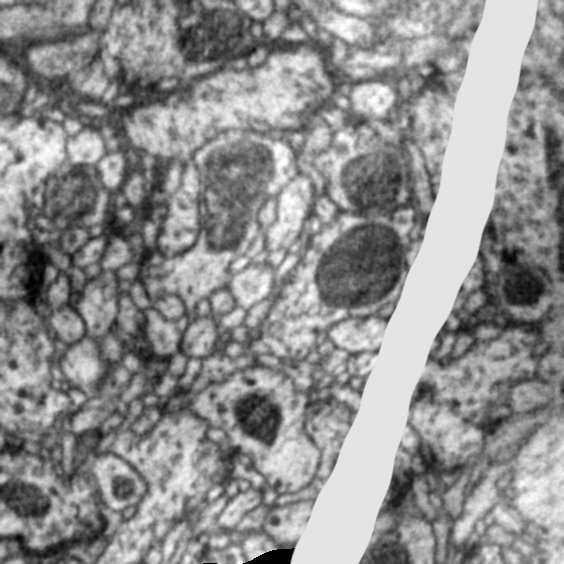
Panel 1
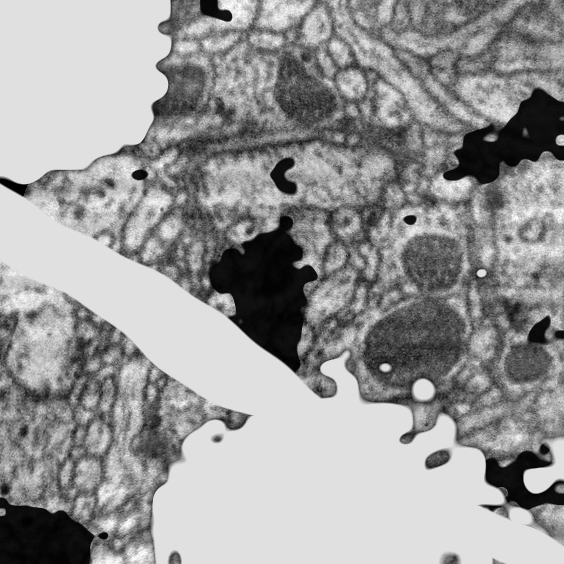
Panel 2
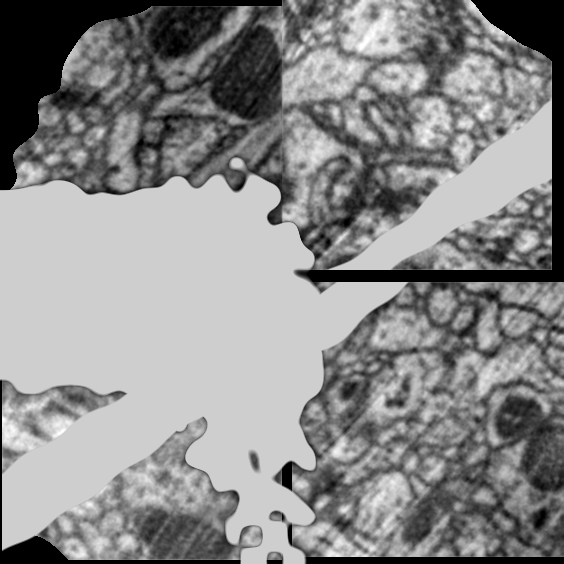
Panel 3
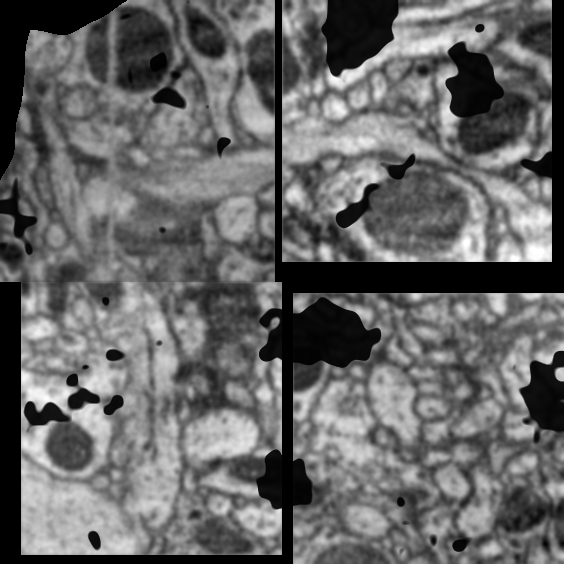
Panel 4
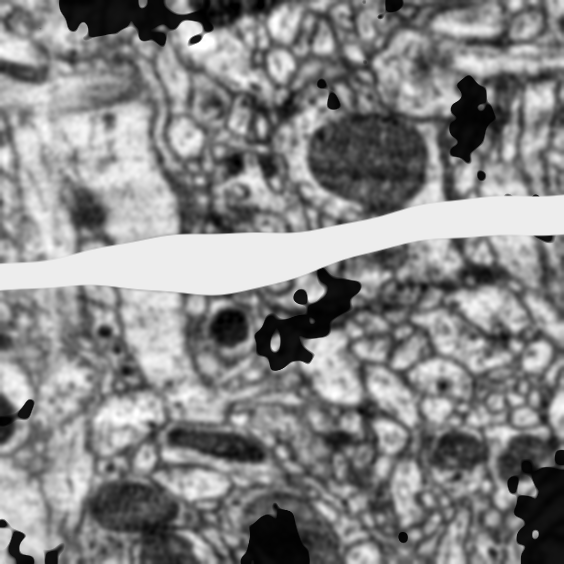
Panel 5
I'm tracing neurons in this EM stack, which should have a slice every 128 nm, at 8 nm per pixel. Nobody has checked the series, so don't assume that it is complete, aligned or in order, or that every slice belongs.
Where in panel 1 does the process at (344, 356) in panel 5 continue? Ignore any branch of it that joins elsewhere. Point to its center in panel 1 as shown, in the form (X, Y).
(293, 206)

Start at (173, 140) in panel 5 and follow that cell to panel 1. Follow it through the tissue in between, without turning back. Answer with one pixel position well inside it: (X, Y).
(375, 99)

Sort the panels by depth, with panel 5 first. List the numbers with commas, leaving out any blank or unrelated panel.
5, 4, 3, 2, 1

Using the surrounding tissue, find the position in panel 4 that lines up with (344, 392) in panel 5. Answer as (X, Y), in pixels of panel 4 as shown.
(415, 450)

